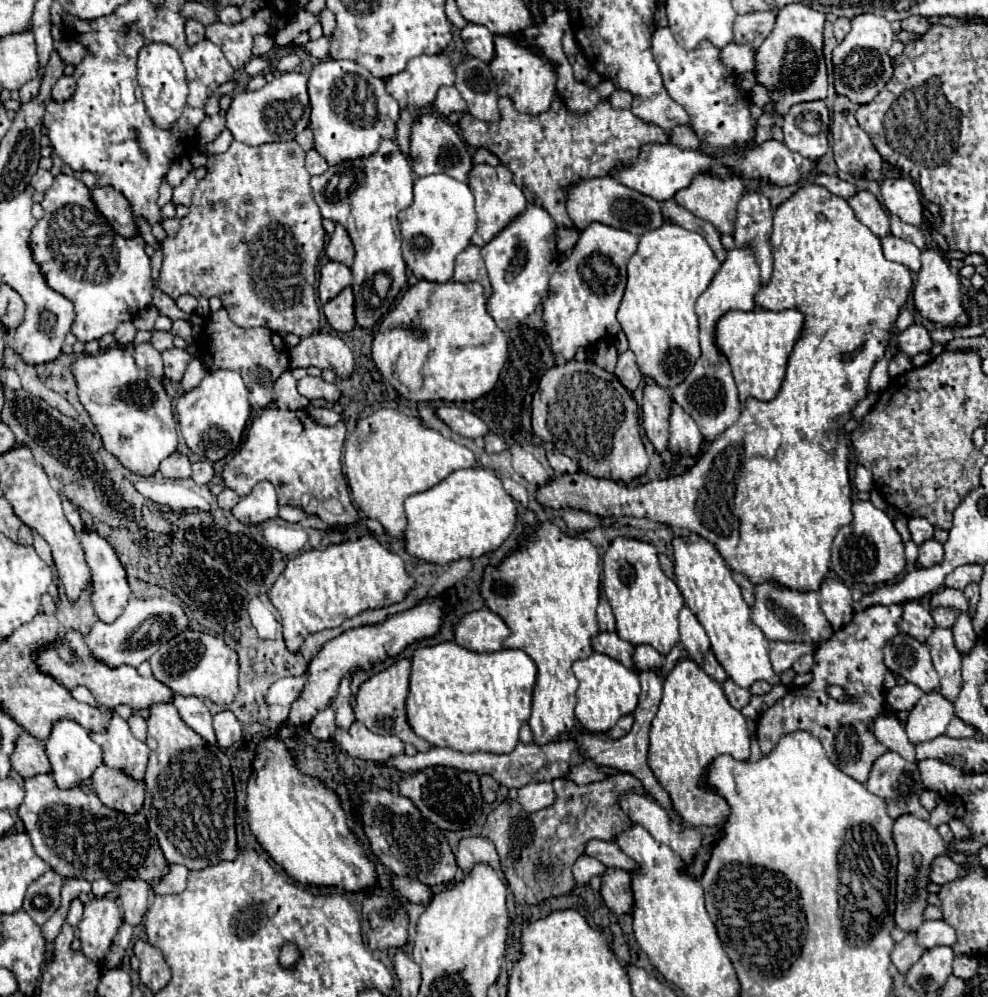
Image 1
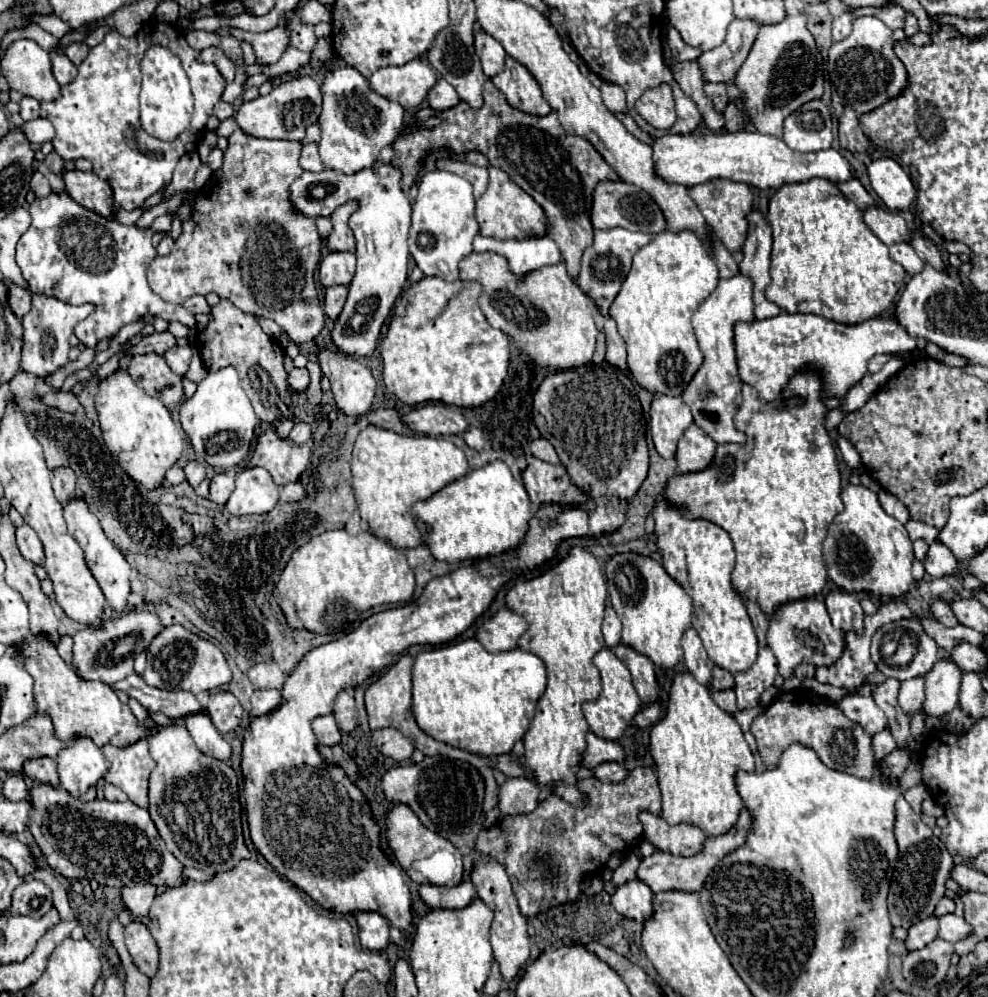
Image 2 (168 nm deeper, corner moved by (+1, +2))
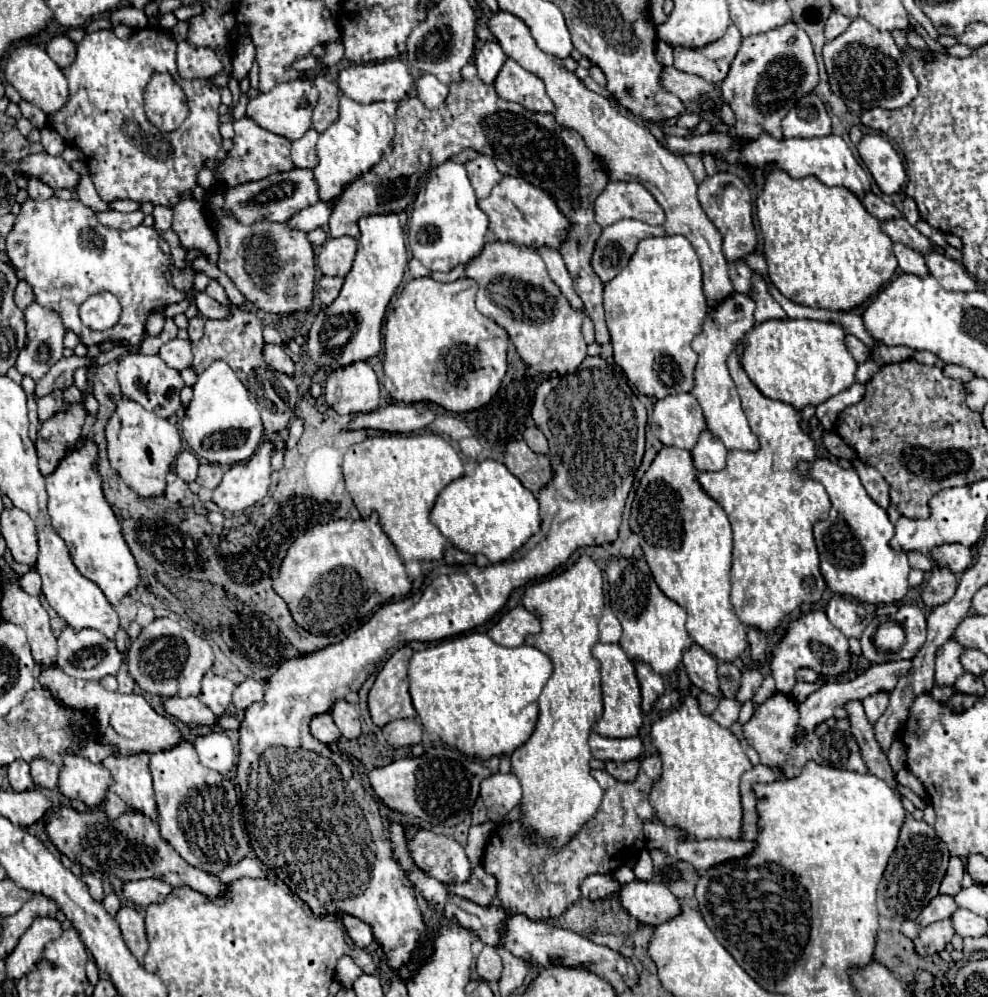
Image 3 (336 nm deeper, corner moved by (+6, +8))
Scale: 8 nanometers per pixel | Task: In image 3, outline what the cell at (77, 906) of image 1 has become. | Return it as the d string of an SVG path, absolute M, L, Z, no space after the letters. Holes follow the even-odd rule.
M38 917L30 929L20 937L20 943L16 949L4 959L6 963L6 977L18 981L26 973L34 971L40 957L42 949L48 941L54 941L62 935L62 925L58 919L50 917Z

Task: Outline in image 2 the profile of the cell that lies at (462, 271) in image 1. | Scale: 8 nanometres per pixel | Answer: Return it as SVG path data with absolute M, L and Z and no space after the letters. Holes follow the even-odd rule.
M471 253L461 261L459 269L463 281L477 281L483 285L479 305L489 325L509 335L519 345L519 349L527 353L537 365L551 367L551 369L571 369L571 367L583 367L591 363L591 355L595 351L595 337L599 331L595 327L587 297L569 279L563 261L559 265L541 267L531 275L515 275L499 253Z

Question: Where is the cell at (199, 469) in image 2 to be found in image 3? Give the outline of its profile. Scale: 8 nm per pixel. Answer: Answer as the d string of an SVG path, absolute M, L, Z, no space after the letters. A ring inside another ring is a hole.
M182 451L178 455L178 461L176 461L174 471L186 483L196 481L196 477L198 477L198 459L196 459L196 455L190 453L190 451Z

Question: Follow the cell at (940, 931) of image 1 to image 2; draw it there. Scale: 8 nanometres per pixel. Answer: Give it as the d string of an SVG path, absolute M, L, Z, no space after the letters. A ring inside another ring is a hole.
M943 915L941 917L941 927L939 927L939 937L945 939L945 941L951 941L951 943L957 943L965 937L971 935L971 925L963 919L963 917L957 917L957 915Z

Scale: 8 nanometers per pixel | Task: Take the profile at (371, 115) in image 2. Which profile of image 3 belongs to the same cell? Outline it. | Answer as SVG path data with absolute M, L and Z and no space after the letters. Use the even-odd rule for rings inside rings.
M338 93L340 109L338 119L318 137L318 167L314 169L314 177L320 187L320 199L332 201L342 193L342 185L352 181L356 175L368 171L382 157L382 149L390 145L394 137L394 113L396 103L376 101L376 103L356 103L348 99L344 93Z

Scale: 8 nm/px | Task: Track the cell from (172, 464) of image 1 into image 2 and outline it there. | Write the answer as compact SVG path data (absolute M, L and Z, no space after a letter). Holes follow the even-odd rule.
M173 465L169 471L167 471L167 475L165 475L165 483L167 485L179 485L179 483L183 483L185 481L185 475L183 475L183 469L179 467L179 465Z

